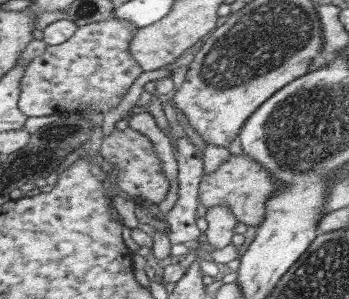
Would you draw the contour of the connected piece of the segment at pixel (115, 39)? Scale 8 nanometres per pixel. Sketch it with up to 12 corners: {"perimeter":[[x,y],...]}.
{"perimeter":[[134,22],[46,46],[19,84],[28,117],[116,109],[143,73]]}

